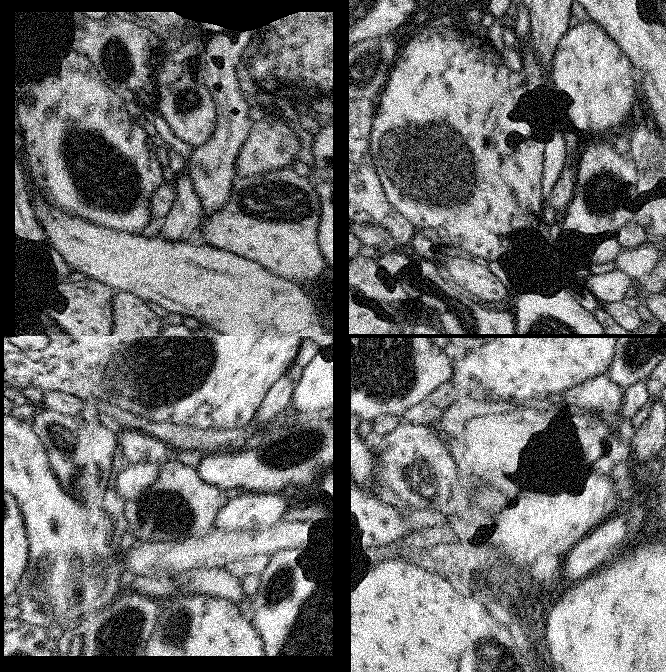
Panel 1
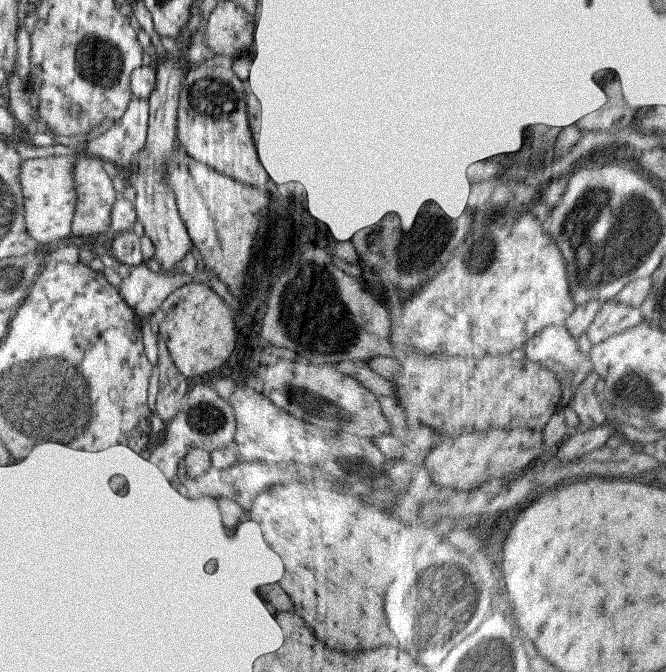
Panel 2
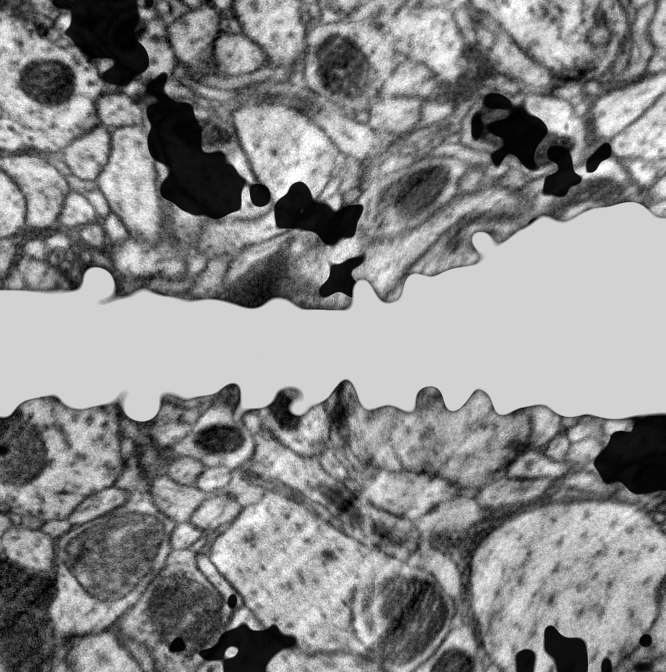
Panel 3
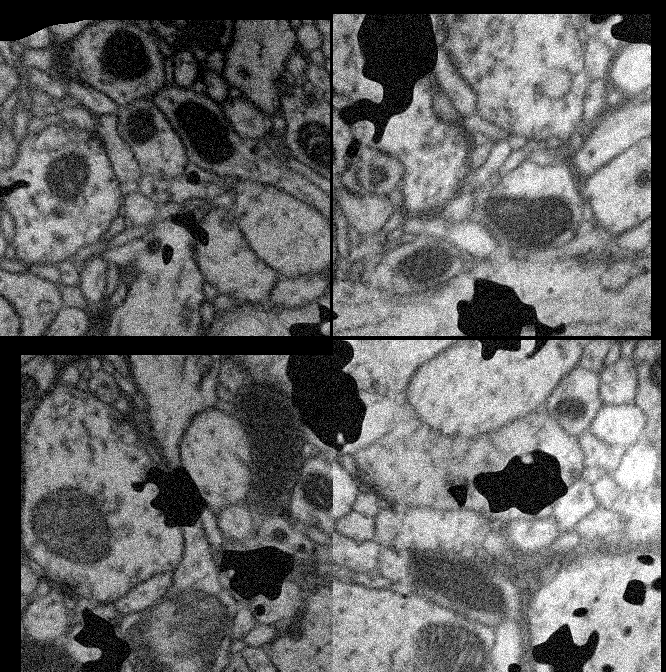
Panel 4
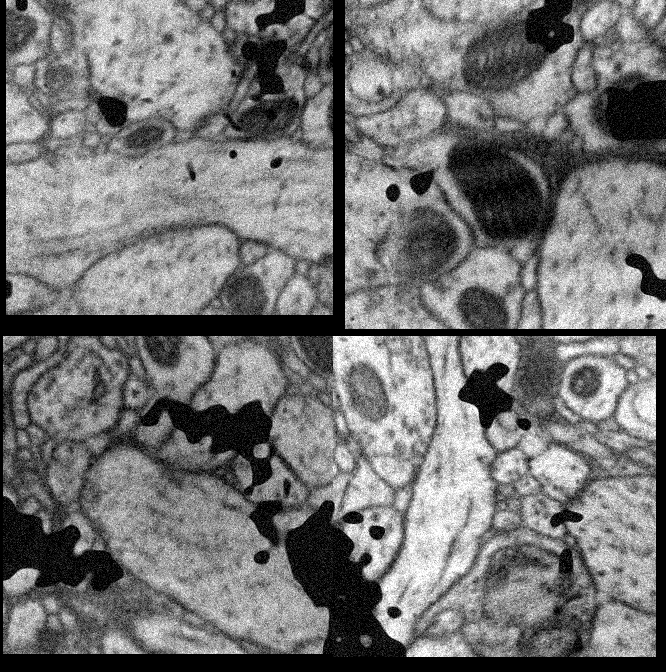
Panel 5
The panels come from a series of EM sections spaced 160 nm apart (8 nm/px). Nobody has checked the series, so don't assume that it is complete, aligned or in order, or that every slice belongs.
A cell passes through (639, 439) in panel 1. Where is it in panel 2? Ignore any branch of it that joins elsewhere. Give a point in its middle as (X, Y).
(585, 401)

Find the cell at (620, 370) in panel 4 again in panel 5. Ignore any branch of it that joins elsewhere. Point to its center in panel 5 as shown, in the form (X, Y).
(302, 295)

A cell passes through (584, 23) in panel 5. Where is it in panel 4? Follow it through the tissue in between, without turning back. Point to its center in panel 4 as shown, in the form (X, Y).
(623, 425)

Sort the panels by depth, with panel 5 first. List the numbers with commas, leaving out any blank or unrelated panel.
5, 4, 3, 2, 1

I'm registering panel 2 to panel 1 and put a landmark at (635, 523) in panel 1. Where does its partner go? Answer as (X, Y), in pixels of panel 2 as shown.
(578, 451)

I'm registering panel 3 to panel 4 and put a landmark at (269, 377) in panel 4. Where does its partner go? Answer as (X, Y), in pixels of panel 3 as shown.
(243, 298)

